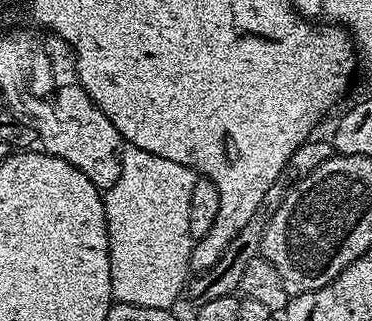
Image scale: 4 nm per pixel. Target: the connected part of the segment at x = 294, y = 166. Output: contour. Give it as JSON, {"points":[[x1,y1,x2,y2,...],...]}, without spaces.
{"points":[[310,139,299,147,295,147,295,155,291,155,291,159,287,159,283,171,279,171,279,179,275,179,275,183,271,183,271,191,267,191,267,195,263,195,263,203,259,203,255,215,251,215,251,220,247,222,247,227,243,227,243,231,239,231,239,235,235,235,235,239,231,239,231,243,227,243,227,251,223,251,223,255,219,255,219,263,215,263,215,267,211,267,205,273,194,276,188,282,188,295,190,293,191,296,197,297,196,299,210,301,211,299,228,297,240,290,243,271,246,269,247,263,251,263,251,259,259,256,261,240,265,234,267,223,271,223,275,211,279,211,279,207,283,207,283,199,287,199,287,195,291,190,300,181,307,179,307,175,312,175,314,171,319,171,319,167,323,167,323,163,327,163,335,156,332,140,317,140]]}

